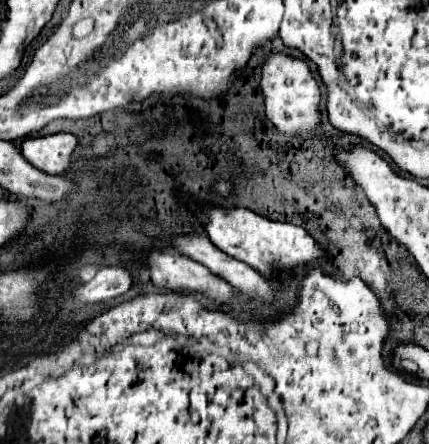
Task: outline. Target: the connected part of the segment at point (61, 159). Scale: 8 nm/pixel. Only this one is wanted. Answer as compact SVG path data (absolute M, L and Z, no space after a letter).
M52 134L42 138L28 138L22 142L24 158L48 174L64 174L72 166L72 156L78 150L74 134Z

